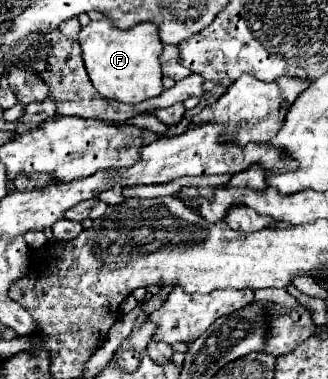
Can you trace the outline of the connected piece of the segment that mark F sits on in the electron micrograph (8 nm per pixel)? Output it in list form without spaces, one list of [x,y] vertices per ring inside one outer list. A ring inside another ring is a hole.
[[[102,18],[90,22],[80,30],[78,38],[82,46],[82,58],[94,88],[110,100],[124,104],[138,104],[154,98],[162,92],[162,72],[158,56],[162,52],[162,40],[156,24],[136,24],[134,28],[120,30],[112,20]]]

